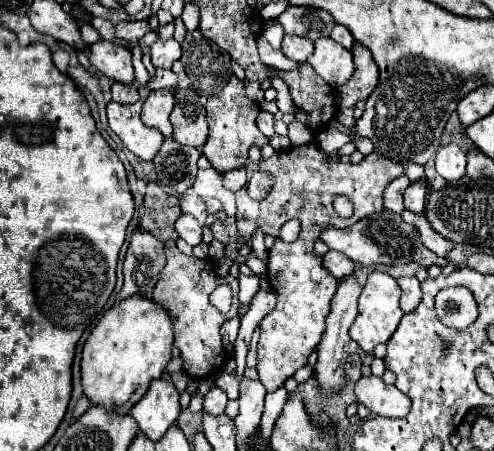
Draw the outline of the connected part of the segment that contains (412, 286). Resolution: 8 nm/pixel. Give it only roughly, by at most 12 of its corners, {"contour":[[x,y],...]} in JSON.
{"contour":[[414,276],[398,278],[402,288],[400,308],[412,312],[422,298]]}

